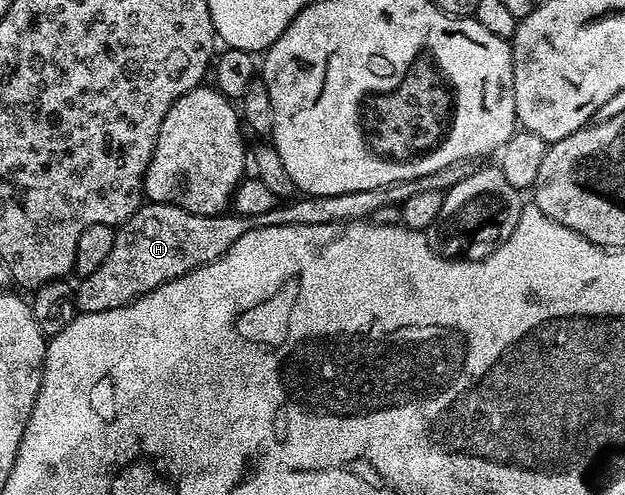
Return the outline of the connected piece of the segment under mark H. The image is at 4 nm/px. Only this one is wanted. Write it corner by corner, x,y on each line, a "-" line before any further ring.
473,160
452,162
452,166
443,166
432,174
420,178
408,179
402,183
376,187
373,190
348,191
344,194
302,196
291,202
284,202
267,213
239,215
235,212
221,216
192,214
175,204
143,203
142,207
122,224
117,225
112,250
92,274
81,277
76,284
74,302
79,313
103,312
116,310
130,304
136,298
156,290
164,282
180,278
216,258
220,258
236,241
250,229
262,229
264,226
276,225
326,225
357,223
369,219
377,207
402,203
413,194
423,190
440,190
464,182
468,174
476,171

